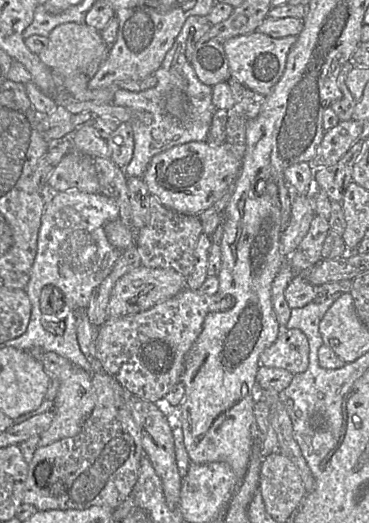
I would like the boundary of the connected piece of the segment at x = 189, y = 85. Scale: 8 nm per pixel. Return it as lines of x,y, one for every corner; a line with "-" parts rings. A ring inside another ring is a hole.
189,16
173,46
165,55
160,67
154,72
156,85
141,92
116,90
113,105
136,111
146,111
152,115
149,125
131,123
134,137
134,151
130,163
124,168
127,177
143,177
150,160
157,154
172,147
189,142
206,141
213,115
217,111
212,103
212,86
202,83
186,57
186,42
189,34
205,24
201,16

